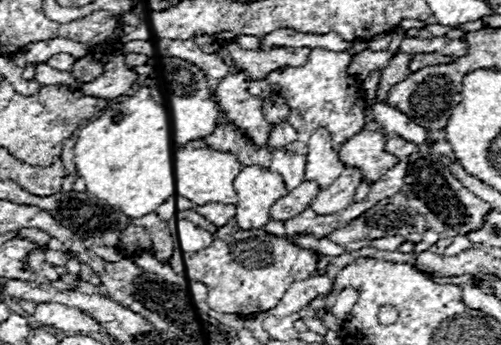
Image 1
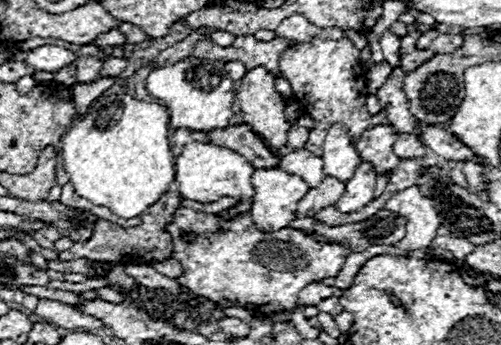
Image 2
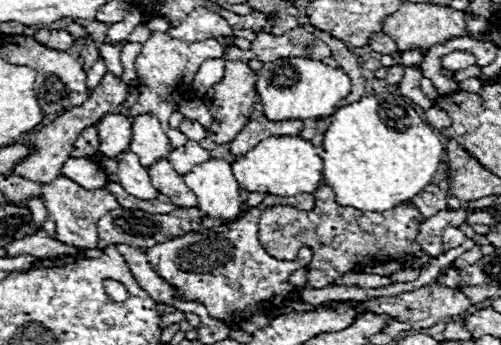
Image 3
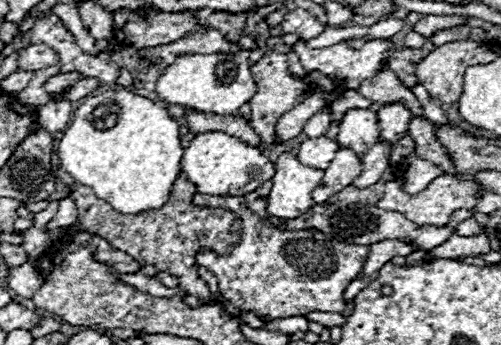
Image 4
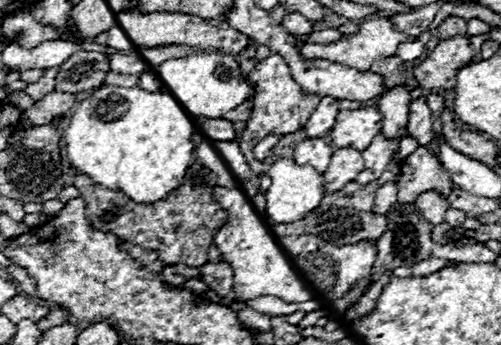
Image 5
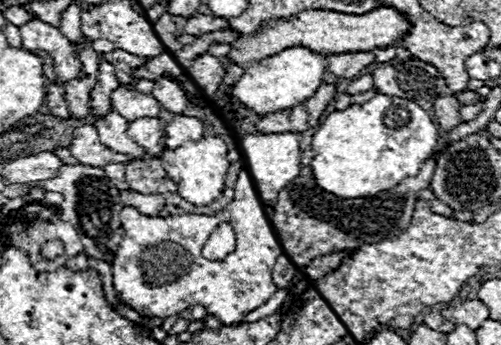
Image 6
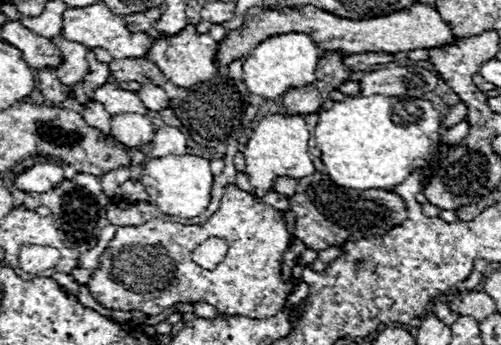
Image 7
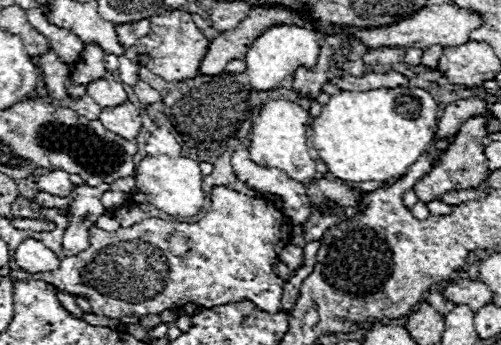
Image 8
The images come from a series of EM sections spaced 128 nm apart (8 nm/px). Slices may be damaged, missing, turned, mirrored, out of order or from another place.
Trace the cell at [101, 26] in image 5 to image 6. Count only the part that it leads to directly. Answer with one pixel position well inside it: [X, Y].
[445, 48]

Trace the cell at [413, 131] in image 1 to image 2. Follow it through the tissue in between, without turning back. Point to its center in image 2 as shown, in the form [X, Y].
[448, 146]

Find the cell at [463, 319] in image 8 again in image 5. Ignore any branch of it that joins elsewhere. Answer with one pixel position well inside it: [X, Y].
[24, 343]

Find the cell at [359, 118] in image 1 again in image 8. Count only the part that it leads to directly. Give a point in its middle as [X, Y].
[83, 18]

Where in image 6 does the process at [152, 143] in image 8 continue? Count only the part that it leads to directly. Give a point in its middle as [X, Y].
[183, 129]

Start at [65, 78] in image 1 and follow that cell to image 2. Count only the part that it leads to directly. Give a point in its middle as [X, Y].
[9, 73]

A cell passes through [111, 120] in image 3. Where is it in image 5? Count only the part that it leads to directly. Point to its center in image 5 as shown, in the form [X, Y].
[393, 104]

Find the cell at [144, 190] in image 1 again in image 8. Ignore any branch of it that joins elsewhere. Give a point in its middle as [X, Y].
[361, 138]

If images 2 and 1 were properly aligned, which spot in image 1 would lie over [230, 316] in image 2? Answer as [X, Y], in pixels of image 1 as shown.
[221, 323]

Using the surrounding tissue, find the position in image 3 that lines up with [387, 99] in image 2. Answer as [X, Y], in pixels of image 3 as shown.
[110, 98]

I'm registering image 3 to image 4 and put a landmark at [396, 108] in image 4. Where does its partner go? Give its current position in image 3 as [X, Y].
[104, 108]

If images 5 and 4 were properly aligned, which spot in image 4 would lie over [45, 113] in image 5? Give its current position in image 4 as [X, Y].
[39, 117]

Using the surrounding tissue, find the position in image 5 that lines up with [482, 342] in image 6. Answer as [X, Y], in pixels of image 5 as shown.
[11, 333]

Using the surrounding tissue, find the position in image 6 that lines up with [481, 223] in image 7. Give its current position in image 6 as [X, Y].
[482, 223]

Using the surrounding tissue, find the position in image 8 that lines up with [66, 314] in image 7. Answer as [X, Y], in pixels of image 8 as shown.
[70, 318]

